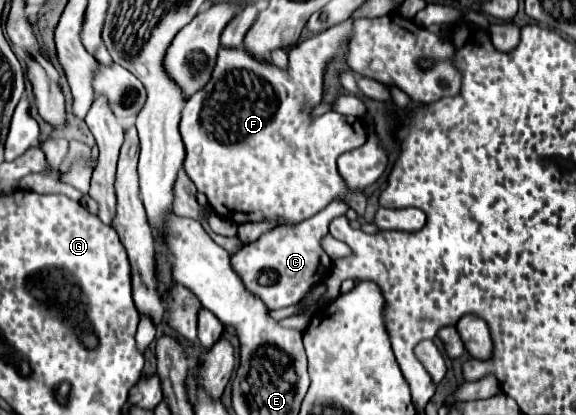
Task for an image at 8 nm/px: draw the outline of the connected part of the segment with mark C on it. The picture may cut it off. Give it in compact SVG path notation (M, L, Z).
M332 200L332 206L320 210L316 216L294 224L280 226L270 232L264 232L258 240L242 246L230 260L232 270L240 276L240 280L248 286L256 298L260 298L268 310L278 310L286 306L294 306L302 300L302 296L310 290L310 286L322 282L330 270L330 258L322 250L320 240L328 234L328 224L344 216L348 204L344 200Z

